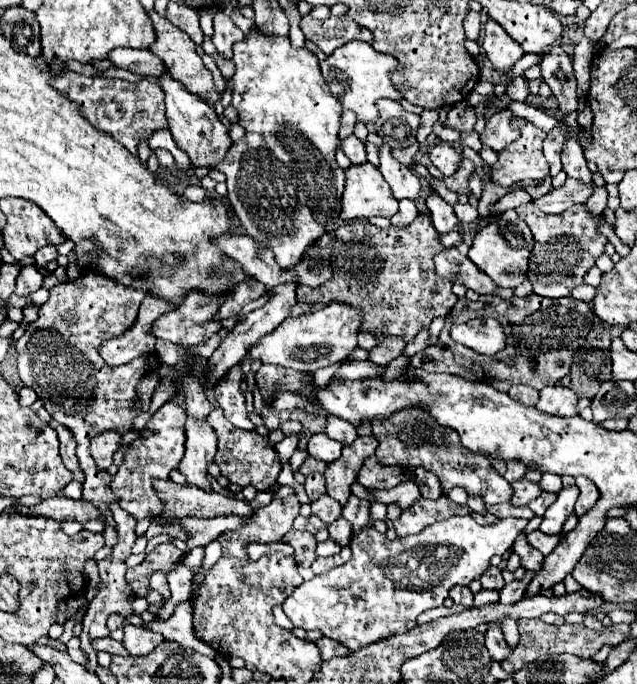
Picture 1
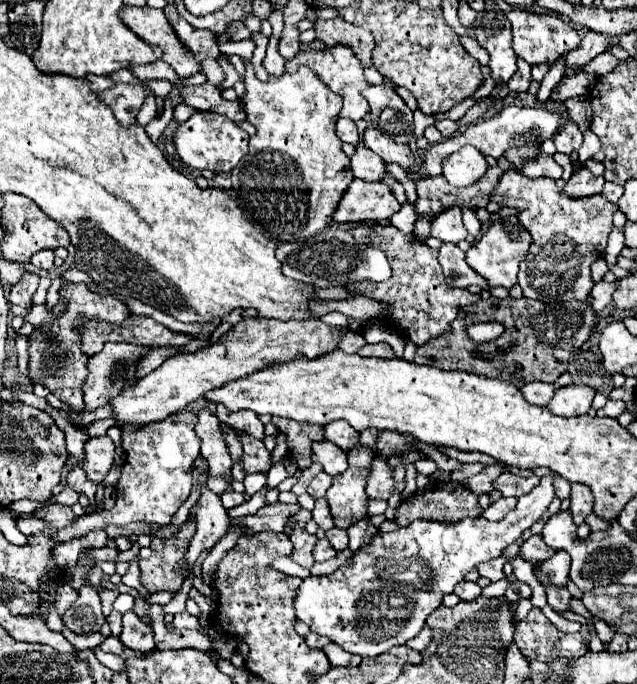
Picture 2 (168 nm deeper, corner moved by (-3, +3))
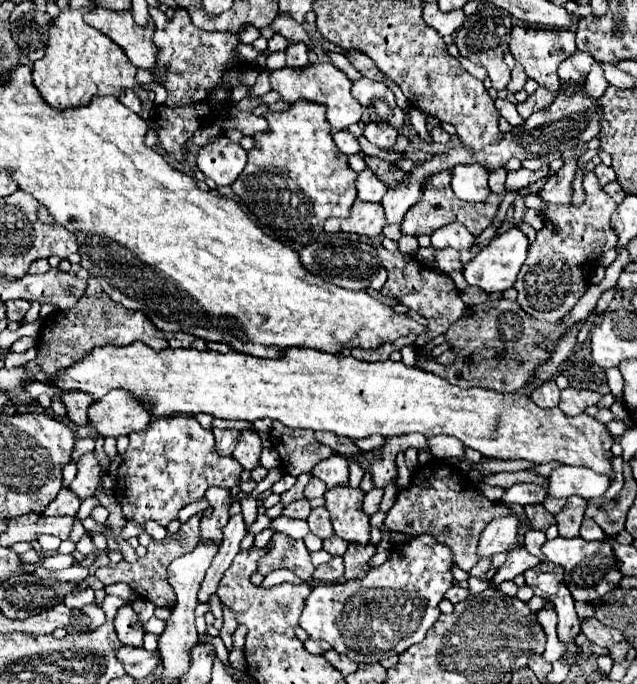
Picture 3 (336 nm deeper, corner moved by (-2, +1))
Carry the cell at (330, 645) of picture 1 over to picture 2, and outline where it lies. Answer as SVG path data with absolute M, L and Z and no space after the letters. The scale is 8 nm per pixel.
M330 642L328 646L324 646L322 650L324 650L324 654L328 656L328 660L330 660L332 666L352 666L354 662L360 660L360 656L350 654L350 652L346 652L344 648L340 648L340 646L332 644L332 642Z

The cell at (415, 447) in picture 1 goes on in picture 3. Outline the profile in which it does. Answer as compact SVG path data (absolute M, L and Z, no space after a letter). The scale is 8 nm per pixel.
M515 484L511 488L507 488L507 492L503 494L503 502L513 502L513 504L541 504L547 498L547 492L543 486L537 484Z

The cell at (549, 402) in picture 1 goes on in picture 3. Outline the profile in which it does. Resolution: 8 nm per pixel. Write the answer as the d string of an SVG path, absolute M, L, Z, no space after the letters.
M565 388L561 392L561 402L559 408L563 410L563 414L567 416L577 416L581 412L585 412L587 406L593 406L601 400L599 392L591 392L591 390L577 390L577 388Z

